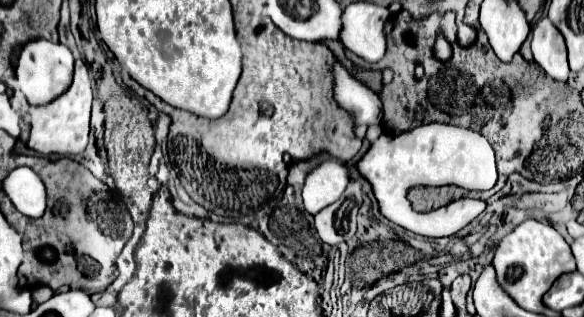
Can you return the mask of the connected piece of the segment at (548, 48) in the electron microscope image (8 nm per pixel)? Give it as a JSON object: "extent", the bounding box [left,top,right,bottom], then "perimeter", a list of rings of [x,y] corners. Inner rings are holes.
{"extent":[532,17,568,81],"perimeter":[[[542,17],[532,29],[532,55],[534,61],[556,81],[568,79],[568,59],[562,33],[550,25],[548,17]]]}

